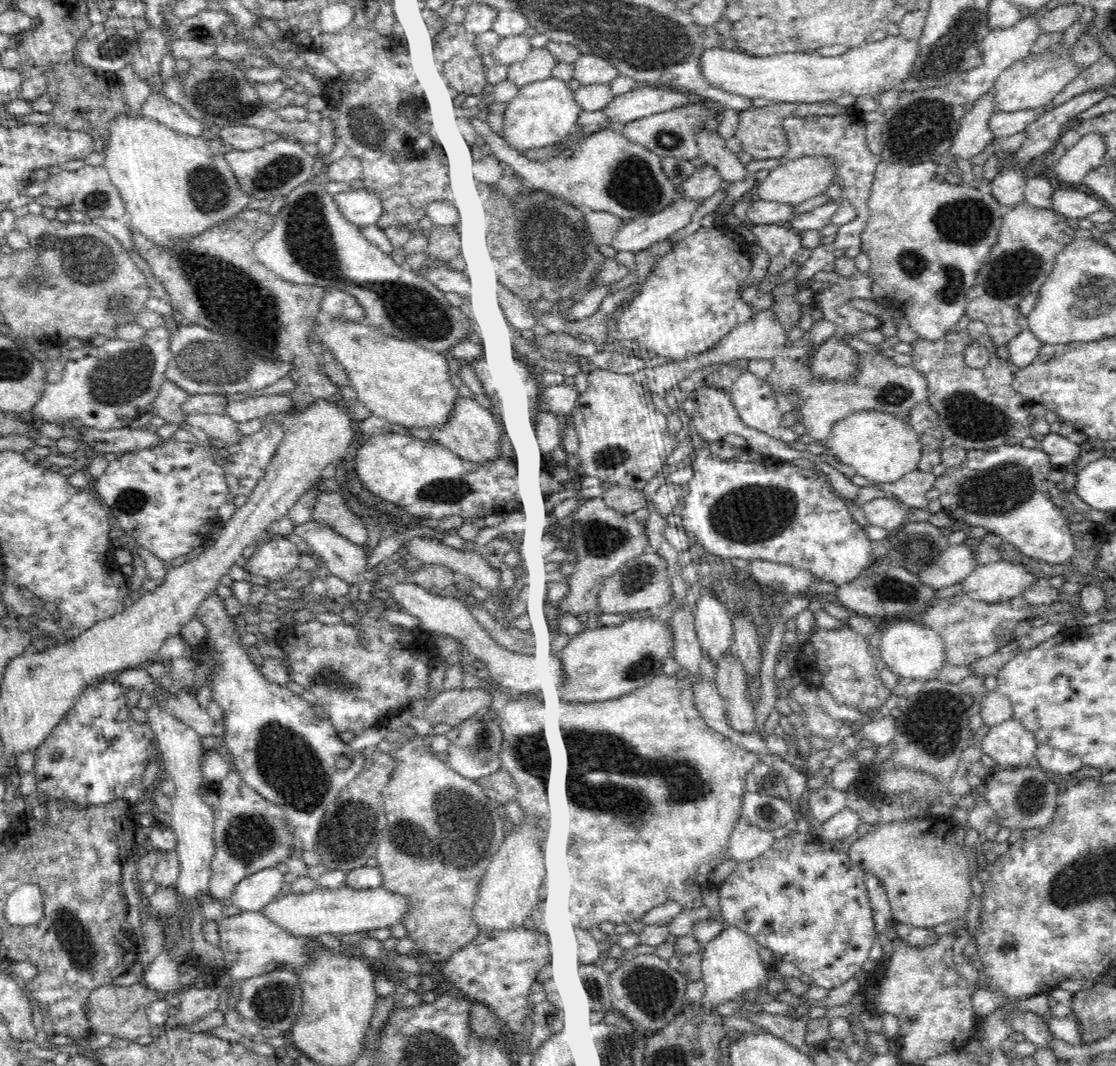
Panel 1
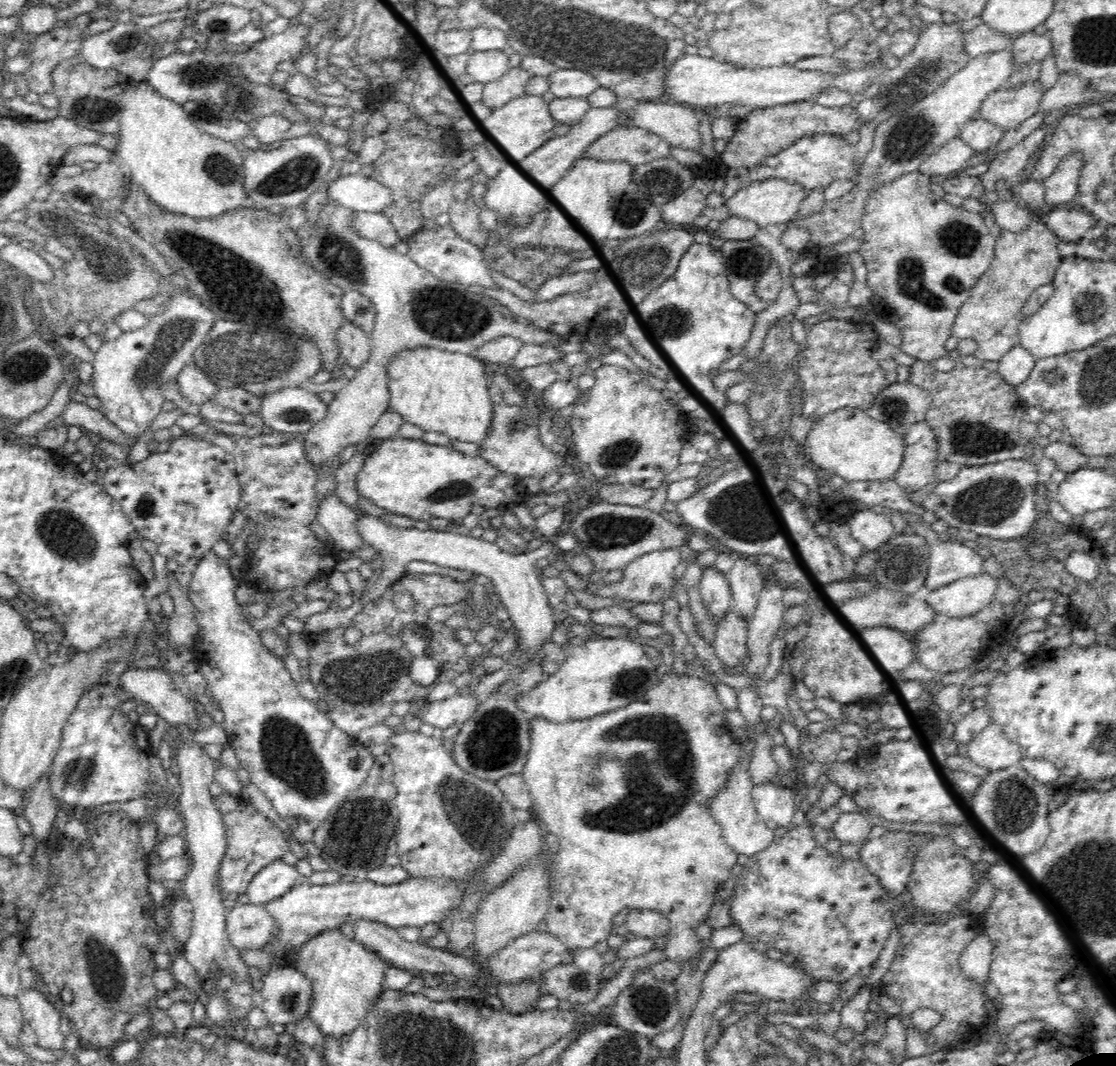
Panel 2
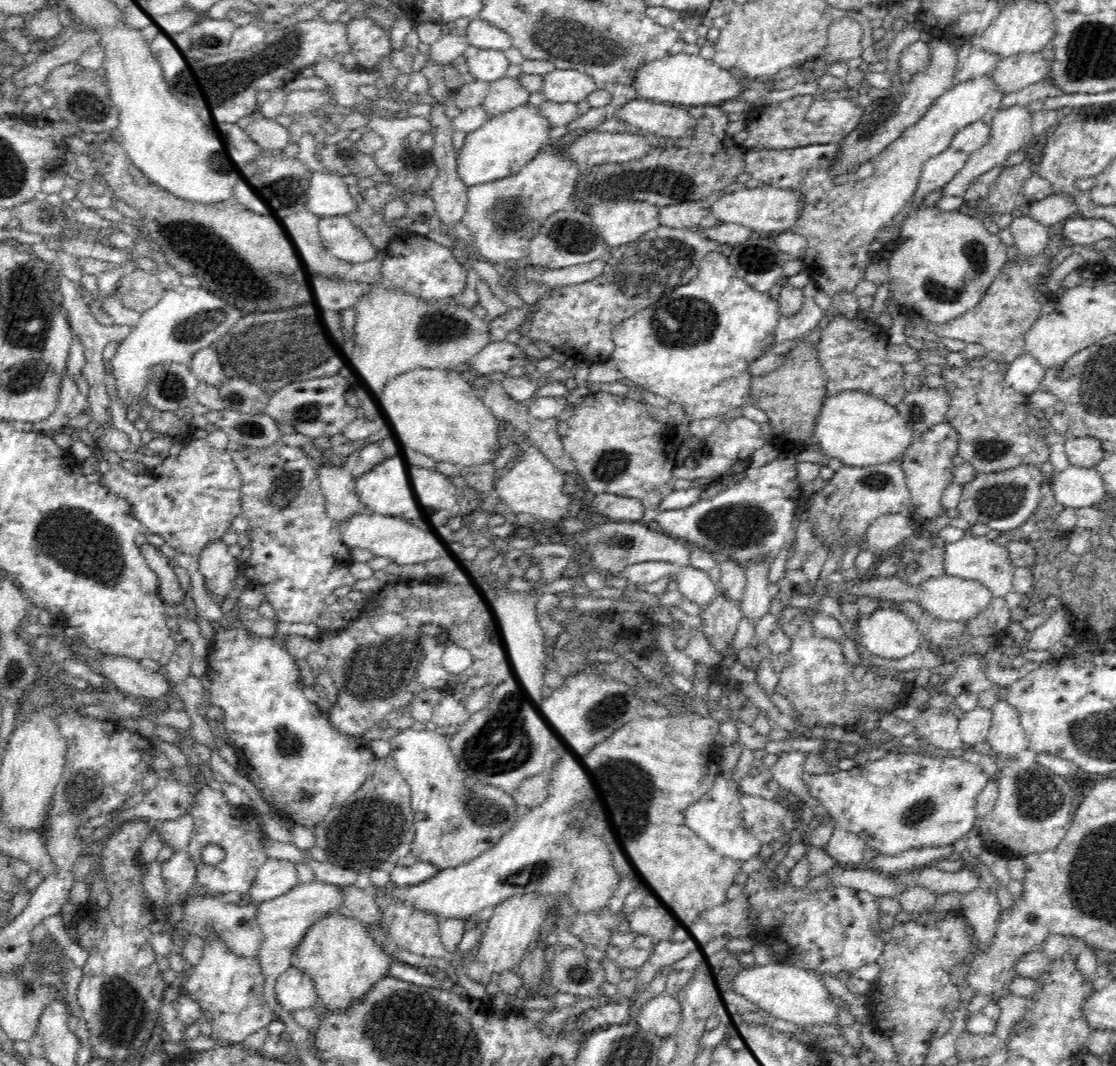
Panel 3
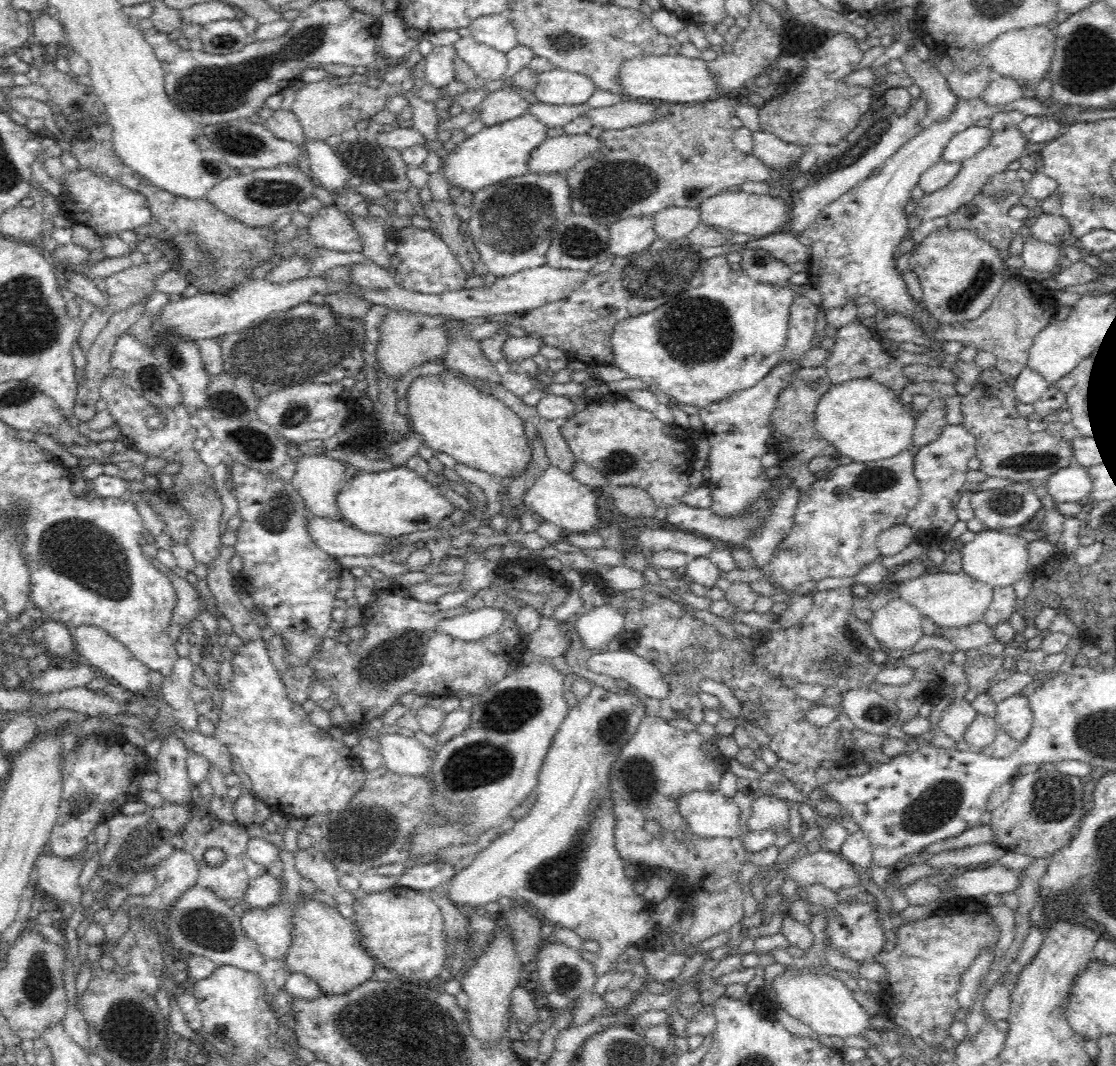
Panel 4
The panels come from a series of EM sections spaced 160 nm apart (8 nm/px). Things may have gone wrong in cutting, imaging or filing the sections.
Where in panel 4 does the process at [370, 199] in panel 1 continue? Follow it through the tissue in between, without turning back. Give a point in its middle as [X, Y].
[327, 169]

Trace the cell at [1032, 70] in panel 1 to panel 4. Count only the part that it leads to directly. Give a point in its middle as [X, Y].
[1007, 146]

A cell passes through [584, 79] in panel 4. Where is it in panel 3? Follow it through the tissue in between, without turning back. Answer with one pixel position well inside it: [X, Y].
[560, 87]

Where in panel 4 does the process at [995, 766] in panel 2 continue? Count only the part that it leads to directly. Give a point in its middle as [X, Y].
[1013, 715]

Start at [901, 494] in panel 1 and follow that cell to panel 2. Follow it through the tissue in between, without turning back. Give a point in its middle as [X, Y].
[949, 562]

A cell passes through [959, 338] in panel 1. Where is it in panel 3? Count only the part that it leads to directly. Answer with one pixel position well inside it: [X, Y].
[989, 416]

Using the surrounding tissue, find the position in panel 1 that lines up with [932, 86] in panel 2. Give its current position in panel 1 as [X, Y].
[947, 81]

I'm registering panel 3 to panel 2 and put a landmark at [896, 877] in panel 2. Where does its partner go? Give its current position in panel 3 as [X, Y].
[880, 888]

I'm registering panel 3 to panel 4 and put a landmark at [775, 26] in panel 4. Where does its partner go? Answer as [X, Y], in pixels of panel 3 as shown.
[773, 27]

